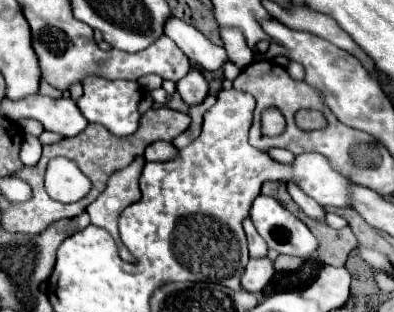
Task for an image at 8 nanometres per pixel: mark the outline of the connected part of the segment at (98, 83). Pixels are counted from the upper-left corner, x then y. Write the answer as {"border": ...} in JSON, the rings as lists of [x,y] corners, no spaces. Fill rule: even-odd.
{"border":[[[85,77],[83,79],[83,95],[77,99],[77,107],[89,123],[103,125],[115,137],[129,137],[139,127],[139,103],[145,91],[137,81],[109,81],[103,77]]]}

